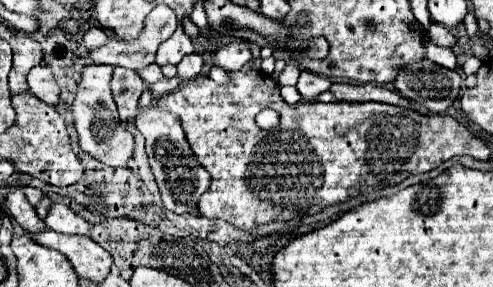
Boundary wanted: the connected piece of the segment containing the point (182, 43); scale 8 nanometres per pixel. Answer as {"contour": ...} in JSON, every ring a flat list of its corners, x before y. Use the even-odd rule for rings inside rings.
{"contour":[[177,27,177,33,173,33,167,41,163,41,159,45,159,49,157,49,157,63,159,65,167,65,167,63,177,65,189,53,193,53,193,43,185,35,183,27]]}

